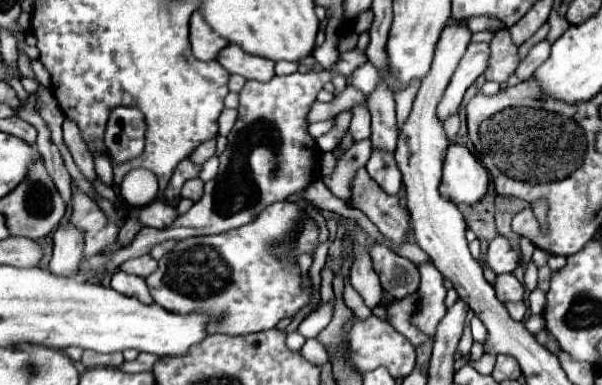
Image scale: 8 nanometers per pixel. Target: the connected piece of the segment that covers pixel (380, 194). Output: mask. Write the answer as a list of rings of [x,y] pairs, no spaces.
[[[360,167],[352,179],[350,205],[368,215],[368,219],[390,241],[406,241],[410,229],[410,215],[398,195],[388,195],[366,171]]]

